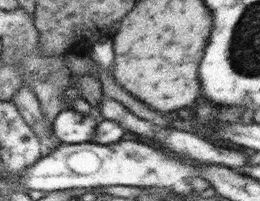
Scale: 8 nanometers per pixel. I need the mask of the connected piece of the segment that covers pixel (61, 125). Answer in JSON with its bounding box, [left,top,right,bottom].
[53,109,99,144]

